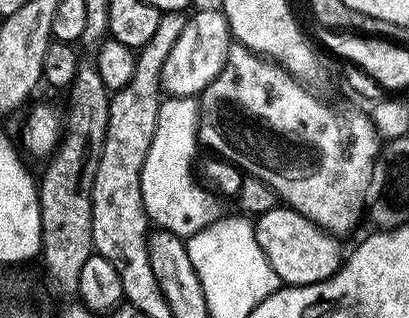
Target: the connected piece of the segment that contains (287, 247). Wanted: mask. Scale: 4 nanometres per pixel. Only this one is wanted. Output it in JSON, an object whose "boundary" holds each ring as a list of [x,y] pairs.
{"boundary":[[[277,206],[266,210],[266,214],[255,217],[256,241],[266,254],[274,274],[281,285],[317,284],[330,278],[340,269],[342,263],[341,241],[319,228],[313,220],[306,219],[287,206]]]}

